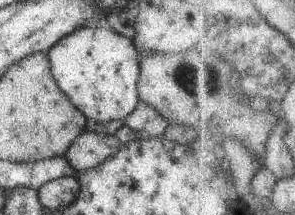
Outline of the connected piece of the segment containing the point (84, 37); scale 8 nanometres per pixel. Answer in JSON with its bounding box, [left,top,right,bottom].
[47,27,141,123]

